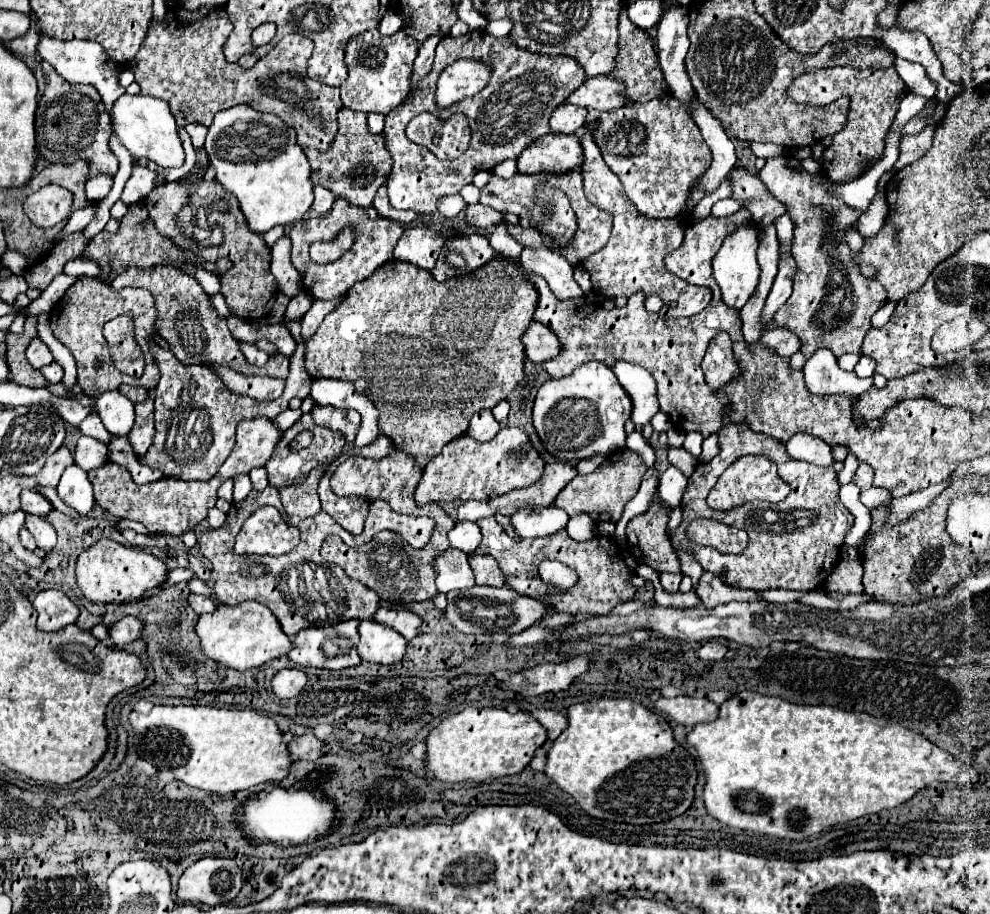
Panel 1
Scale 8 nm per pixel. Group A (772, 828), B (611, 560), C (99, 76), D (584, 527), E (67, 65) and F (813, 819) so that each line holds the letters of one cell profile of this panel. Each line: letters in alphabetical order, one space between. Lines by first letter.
A F
B
C E
D

